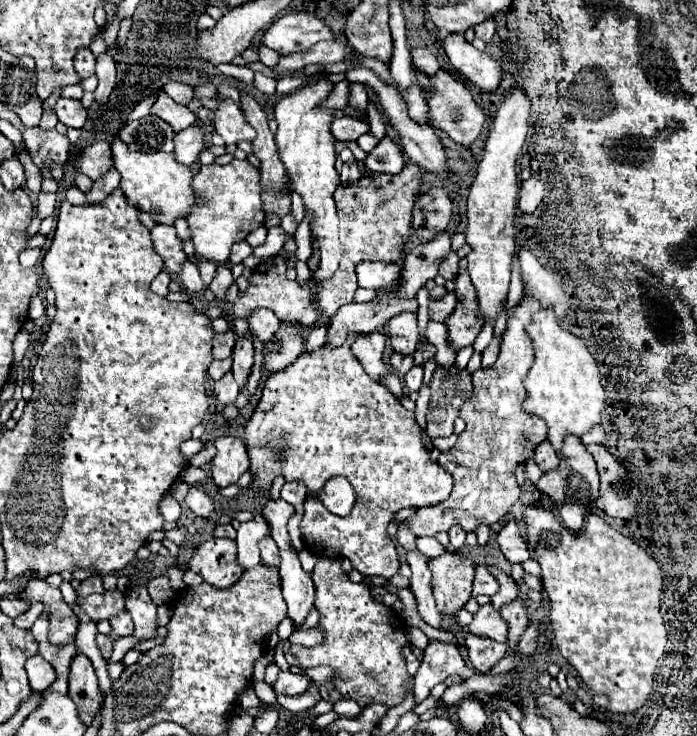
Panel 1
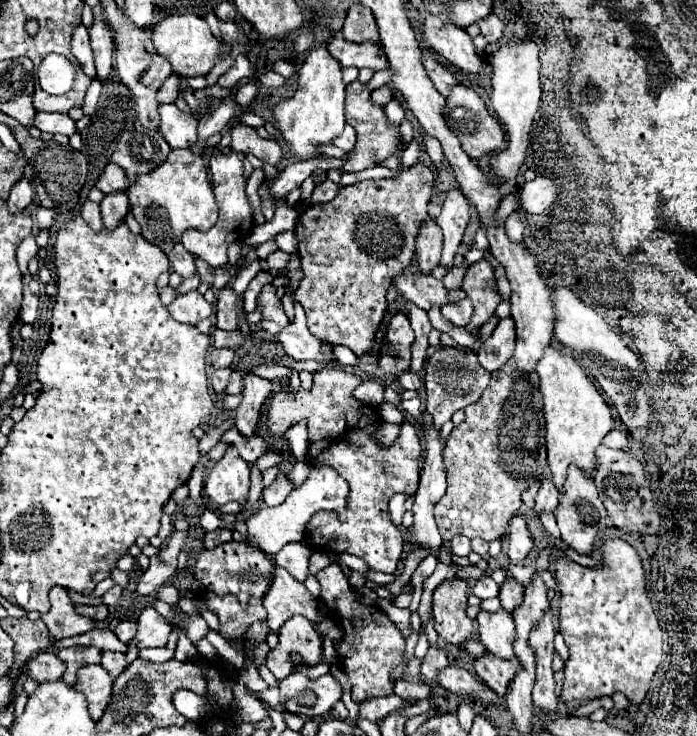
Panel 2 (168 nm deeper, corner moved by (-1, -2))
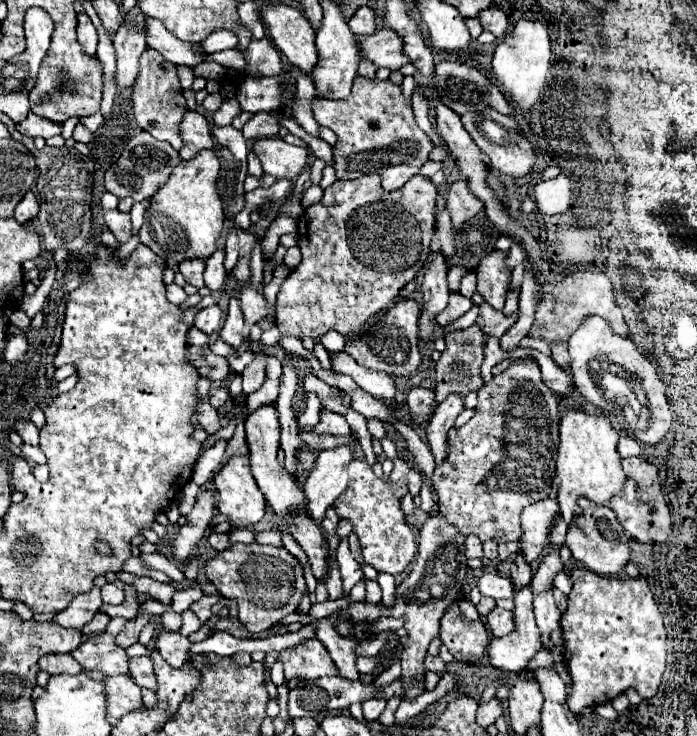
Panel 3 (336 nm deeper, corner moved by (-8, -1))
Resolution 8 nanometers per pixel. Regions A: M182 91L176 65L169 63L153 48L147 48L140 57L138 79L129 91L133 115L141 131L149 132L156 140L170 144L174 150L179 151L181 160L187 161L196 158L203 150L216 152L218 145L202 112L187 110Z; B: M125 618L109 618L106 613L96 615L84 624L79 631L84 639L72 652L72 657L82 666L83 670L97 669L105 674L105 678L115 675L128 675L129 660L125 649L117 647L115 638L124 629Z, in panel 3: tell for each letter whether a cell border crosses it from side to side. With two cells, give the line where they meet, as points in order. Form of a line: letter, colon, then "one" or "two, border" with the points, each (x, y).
A: two, border (187, 110), (179, 124), (183, 141), (179, 151)
B: two, border (111, 618), (102, 631), (84, 637)

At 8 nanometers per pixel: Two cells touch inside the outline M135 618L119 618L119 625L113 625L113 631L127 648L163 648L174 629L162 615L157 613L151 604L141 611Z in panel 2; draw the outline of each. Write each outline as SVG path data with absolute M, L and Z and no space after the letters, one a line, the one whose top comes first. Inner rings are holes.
M151 604L141 611L138 611L135 620L138 624L135 637L126 643L127 648L163 648L167 645L167 640L174 629L162 615L157 613Z
M121 617L119 620L119 625L117 625L117 627L113 625L113 631L121 642L128 643L128 641L133 640L133 637L135 637L138 624L136 623L135 618L129 619Z

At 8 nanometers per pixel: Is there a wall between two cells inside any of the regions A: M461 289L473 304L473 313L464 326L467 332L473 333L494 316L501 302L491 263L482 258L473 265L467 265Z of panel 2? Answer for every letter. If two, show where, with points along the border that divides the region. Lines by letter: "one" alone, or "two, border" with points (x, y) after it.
A: one

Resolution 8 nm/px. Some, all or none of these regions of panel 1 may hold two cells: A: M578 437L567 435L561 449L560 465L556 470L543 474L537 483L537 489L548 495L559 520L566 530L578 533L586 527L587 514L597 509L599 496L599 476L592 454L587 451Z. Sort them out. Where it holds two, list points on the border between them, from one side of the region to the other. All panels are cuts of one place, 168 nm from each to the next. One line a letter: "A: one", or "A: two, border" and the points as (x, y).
A: one

